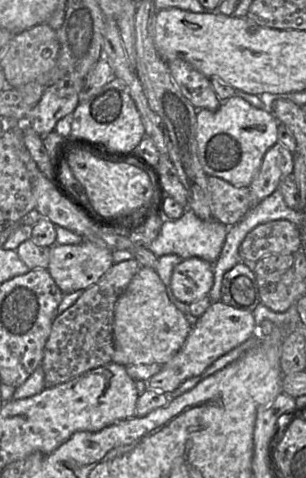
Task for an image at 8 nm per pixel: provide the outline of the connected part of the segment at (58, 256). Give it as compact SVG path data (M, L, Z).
M84 240L80 244L51 246L48 272L63 294L86 290L95 284L114 264L112 251Z

